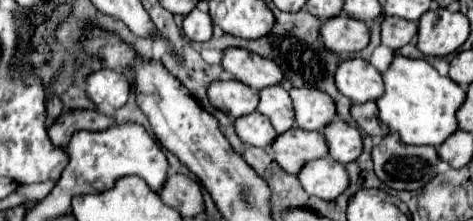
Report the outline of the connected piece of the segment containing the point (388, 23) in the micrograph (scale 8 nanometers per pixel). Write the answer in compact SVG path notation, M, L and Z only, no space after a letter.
M384 17L382 21L382 45L390 47L390 49L400 49L402 45L410 43L410 39L416 35L418 31L418 23L402 19L402 17Z

